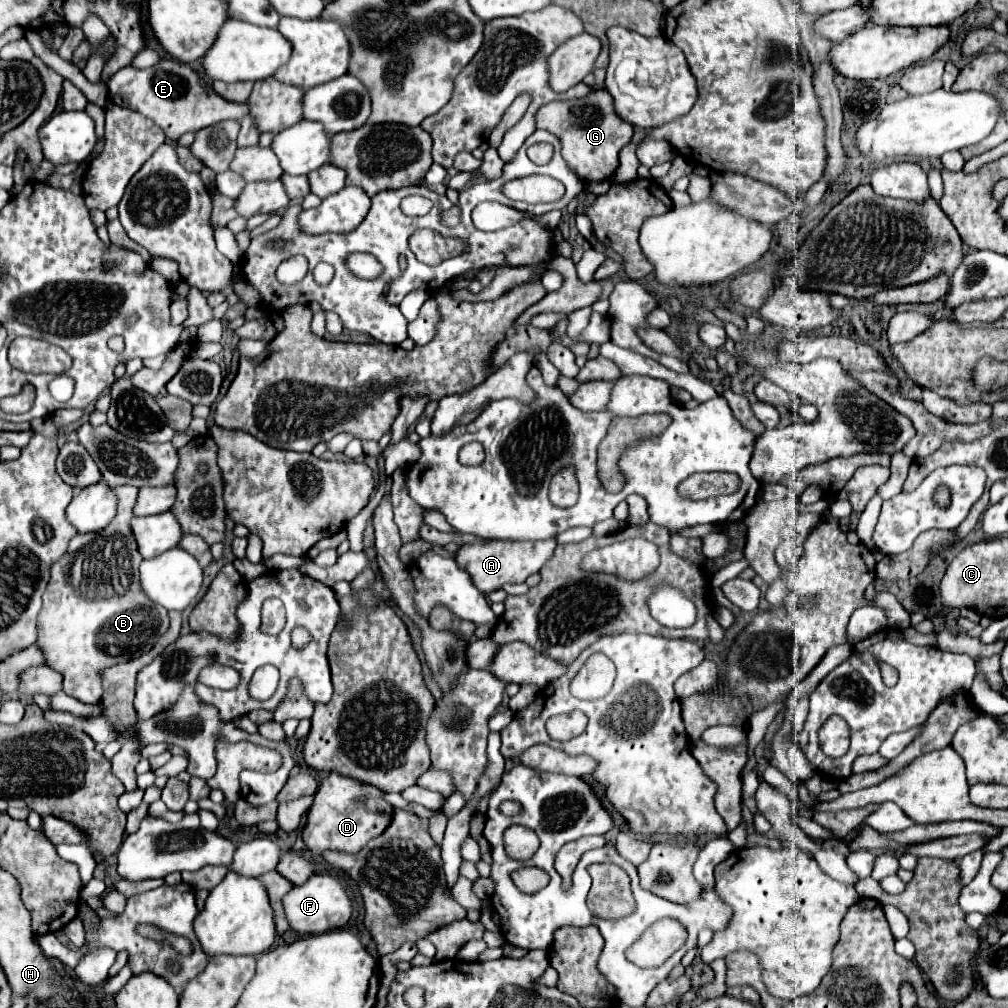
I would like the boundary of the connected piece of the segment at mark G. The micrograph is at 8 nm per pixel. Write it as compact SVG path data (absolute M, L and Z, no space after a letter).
M591 90L583 98L549 102L537 110L535 124L539 130L547 130L559 138L563 160L583 184L603 182L615 176L619 152L633 136L633 126L615 112L613 96L607 90Z

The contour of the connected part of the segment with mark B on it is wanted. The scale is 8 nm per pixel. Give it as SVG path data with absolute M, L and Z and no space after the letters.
M121 486L113 488L119 498L117 506L117 516L109 522L99 532L87 532L87 534L77 534L69 548L67 554L61 558L51 568L51 584L45 590L43 596L43 610L39 616L39 638L37 642L41 644L45 652L47 664L63 674L63 690L65 694L87 702L95 704L103 698L103 676L101 672L109 666L115 666L119 662L137 658L139 654L145 654L155 646L155 642L167 632L169 628L169 616L167 610L153 600L147 598L147 594L141 588L139 582L139 564L143 562L143 556L137 550L137 540L131 530L131 518L133 506L137 502L139 488L133 486Z

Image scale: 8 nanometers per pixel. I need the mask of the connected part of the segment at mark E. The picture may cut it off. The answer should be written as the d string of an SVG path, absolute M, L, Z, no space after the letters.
M167 58L145 70L139 70L135 66L125 66L111 76L107 88L115 104L131 108L151 118L159 128L163 128L167 140L173 142L177 142L185 132L197 132L201 128L219 124L221 120L241 120L243 116L249 114L247 102L239 104L225 100L187 64Z

